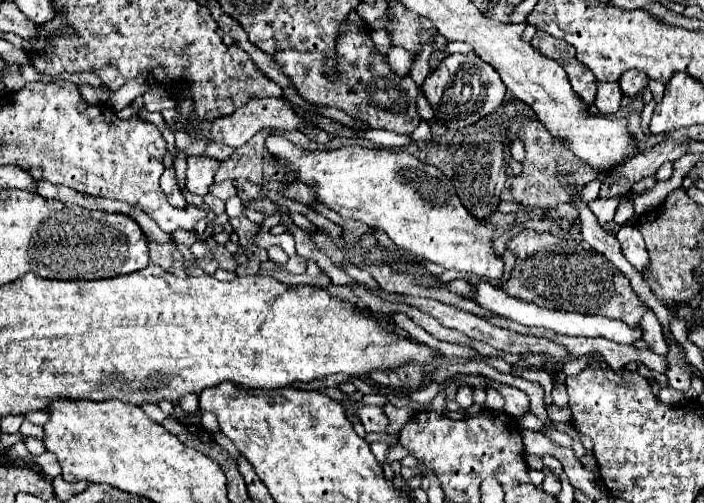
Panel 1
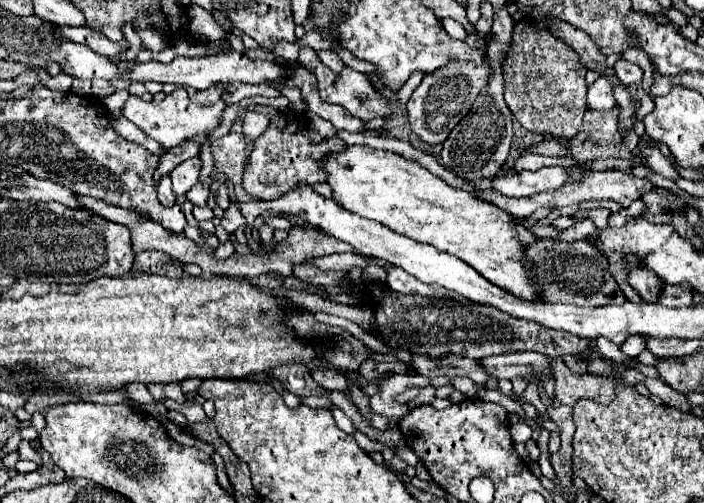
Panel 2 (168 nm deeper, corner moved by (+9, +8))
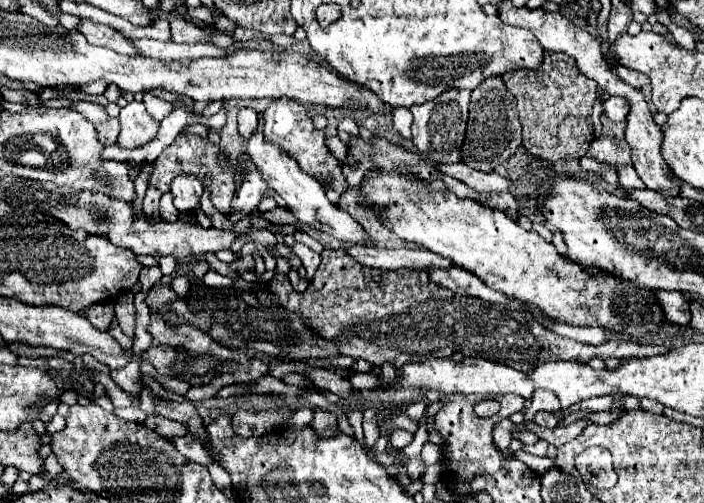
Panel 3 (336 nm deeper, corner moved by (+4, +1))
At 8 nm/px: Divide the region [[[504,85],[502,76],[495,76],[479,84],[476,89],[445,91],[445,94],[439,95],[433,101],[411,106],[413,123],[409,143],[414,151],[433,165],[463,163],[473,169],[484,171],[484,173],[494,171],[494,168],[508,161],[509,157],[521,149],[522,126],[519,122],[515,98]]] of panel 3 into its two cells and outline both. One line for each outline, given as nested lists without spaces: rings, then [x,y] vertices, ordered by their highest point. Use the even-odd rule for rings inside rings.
[[[495,76],[471,90],[466,135],[462,146],[462,163],[484,173],[494,171],[494,168],[519,152],[522,146],[522,126],[519,122],[515,98],[504,85],[502,76]]]
[[[449,90],[433,101],[410,107],[413,123],[409,143],[422,159],[433,165],[462,163],[462,146],[466,135],[470,97],[471,90]]]

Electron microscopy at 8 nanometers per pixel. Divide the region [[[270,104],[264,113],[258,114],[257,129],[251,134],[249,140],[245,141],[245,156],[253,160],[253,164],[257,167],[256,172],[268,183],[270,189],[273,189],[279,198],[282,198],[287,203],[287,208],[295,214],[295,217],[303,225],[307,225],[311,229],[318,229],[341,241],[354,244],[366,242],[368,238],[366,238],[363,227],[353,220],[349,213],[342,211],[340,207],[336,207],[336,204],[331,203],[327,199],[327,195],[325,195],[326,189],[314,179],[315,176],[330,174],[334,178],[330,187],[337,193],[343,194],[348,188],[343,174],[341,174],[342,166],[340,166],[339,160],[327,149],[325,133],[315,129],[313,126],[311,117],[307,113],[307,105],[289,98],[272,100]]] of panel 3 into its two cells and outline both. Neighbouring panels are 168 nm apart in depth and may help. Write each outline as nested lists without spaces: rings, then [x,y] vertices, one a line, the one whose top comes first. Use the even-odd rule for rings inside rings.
[[[289,98],[272,100],[269,107],[262,114],[264,120],[263,134],[268,143],[280,145],[292,159],[297,161],[307,175],[319,176],[330,174],[334,178],[330,187],[337,193],[343,194],[348,186],[343,174],[341,174],[340,162],[331,154],[325,145],[325,133],[315,129],[311,117],[308,115],[308,107]]]
[[[258,114],[257,129],[251,134],[249,140],[245,141],[245,156],[253,160],[253,164],[257,167],[256,172],[268,183],[270,189],[273,189],[279,198],[287,203],[287,208],[295,214],[298,221],[311,229],[318,229],[341,241],[354,244],[366,242],[368,238],[366,238],[363,227],[353,220],[349,213],[342,211],[340,207],[336,207],[336,204],[327,199],[326,189],[314,179],[314,176],[307,175],[301,170],[297,161],[292,159],[280,145],[268,143],[265,140],[263,126],[262,114]]]

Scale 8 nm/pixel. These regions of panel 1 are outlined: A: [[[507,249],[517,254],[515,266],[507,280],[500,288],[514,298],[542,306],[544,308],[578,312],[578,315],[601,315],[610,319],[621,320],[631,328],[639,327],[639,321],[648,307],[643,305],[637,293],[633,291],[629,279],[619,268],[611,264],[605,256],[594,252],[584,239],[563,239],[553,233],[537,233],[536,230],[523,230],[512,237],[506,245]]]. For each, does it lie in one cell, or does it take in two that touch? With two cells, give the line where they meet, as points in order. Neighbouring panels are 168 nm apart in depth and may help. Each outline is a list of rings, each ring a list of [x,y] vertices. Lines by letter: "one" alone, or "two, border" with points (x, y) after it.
A: one

